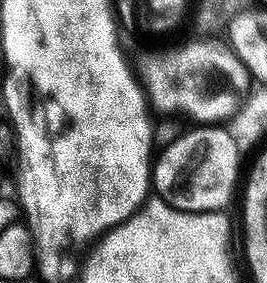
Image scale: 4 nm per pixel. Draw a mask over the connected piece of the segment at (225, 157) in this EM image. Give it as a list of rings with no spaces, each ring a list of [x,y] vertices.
[[[225,126],[193,127],[190,132],[189,129],[182,131],[175,142],[156,153],[151,173],[152,191],[181,212],[219,212],[228,209],[232,200],[234,203],[239,177],[243,172],[237,140]]]

